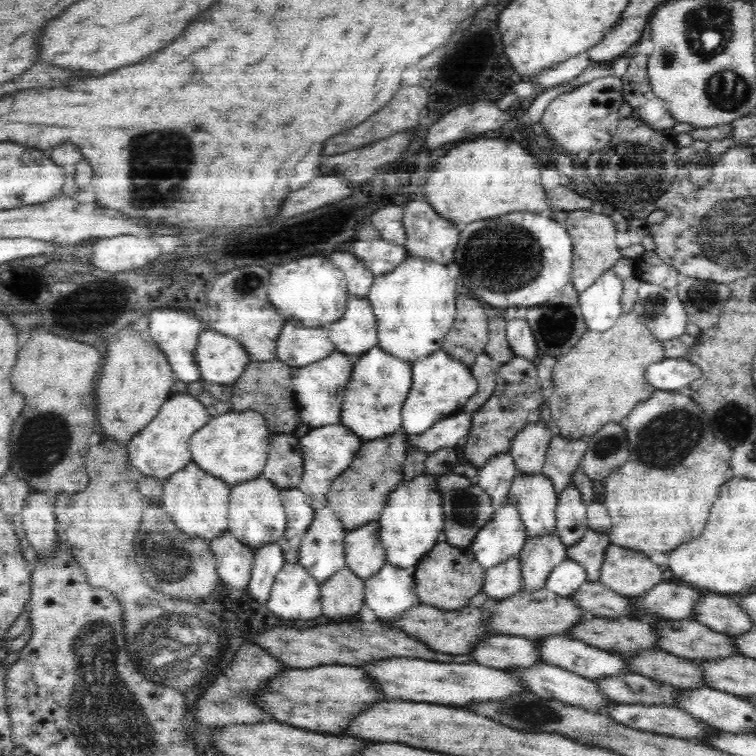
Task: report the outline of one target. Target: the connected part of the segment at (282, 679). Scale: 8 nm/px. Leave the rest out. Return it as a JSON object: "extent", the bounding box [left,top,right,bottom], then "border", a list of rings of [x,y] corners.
{"extent":[252,664,387,736],"border":[[[335,664],[280,670],[275,677],[268,678],[268,682],[264,682],[256,694],[252,694],[252,701],[280,723],[316,733],[341,736],[360,710],[366,710],[368,706],[384,700],[387,699],[373,681],[368,681],[363,669]]]}

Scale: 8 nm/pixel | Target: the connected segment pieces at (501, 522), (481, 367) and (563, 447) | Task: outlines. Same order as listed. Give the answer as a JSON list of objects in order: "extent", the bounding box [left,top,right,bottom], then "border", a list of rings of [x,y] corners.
[{"extent":[470,496,527,570],"border":[[[509,496],[509,501],[496,509],[488,525],[476,534],[470,548],[477,562],[483,564],[482,567],[486,570],[519,556],[527,539],[527,528],[521,520],[519,508]]]},{"extent":[462,352,500,414],"border":[[[486,352],[476,357],[471,371],[477,380],[478,388],[476,394],[468,399],[462,410],[474,414],[489,399],[497,385],[497,372],[500,365]]]},{"extent":[541,434,586,494],"border":[[[560,434],[551,438],[541,472],[552,479],[557,494],[570,486],[572,475],[581,466],[586,450],[586,438],[568,439]]]}]

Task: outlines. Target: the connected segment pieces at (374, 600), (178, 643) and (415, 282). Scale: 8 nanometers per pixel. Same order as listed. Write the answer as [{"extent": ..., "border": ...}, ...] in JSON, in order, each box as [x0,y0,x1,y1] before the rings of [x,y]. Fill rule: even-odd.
[{"extent":[364,563,419,619],"border":[[[385,563],[365,580],[364,602],[378,617],[396,619],[412,606],[419,605],[414,567]]]},{"extent":[55,438,222,691],"border":[[[115,438],[103,439],[97,445],[89,446],[86,465],[89,476],[88,486],[78,491],[78,494],[57,494],[55,497],[57,528],[65,534],[69,549],[88,576],[88,583],[112,591],[122,603],[126,633],[124,637],[136,664],[156,682],[167,683],[167,686],[172,686],[176,690],[183,691],[188,686],[194,687],[195,682],[203,677],[203,670],[207,669],[211,659],[218,653],[217,649],[220,645],[218,641],[222,639],[216,632],[218,618],[213,613],[200,610],[198,605],[188,600],[182,601],[181,598],[157,591],[148,584],[142,569],[138,567],[133,542],[148,502],[142,498],[137,488],[138,481],[144,475],[130,464],[127,446],[123,442],[116,441]]]},{"extent":[366,252,457,363],"border":[[[406,252],[404,260],[398,263],[394,270],[377,276],[373,280],[366,296],[375,311],[378,347],[412,363],[416,359],[442,349],[444,337],[452,328],[457,316],[456,295],[456,281],[448,275],[446,265],[436,262],[434,259],[418,257],[418,255]]]}]

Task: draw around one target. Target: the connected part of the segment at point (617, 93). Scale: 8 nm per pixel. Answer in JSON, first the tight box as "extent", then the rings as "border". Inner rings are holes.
{"extent":[540,76,624,152],"border":[[[606,76],[596,78],[572,92],[564,93],[552,100],[547,106],[540,124],[545,127],[548,135],[558,148],[564,152],[596,152],[606,146],[619,125],[618,110],[624,104],[623,85],[620,77]]]}

